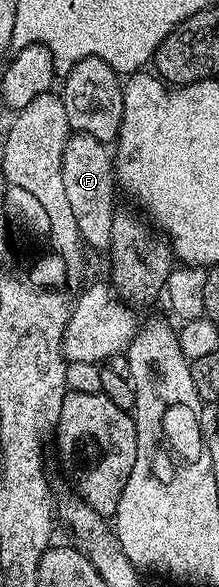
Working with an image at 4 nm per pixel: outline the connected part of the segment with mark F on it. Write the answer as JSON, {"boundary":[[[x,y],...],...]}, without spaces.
{"boundary":[[[74,132],[68,136],[62,152],[61,179],[84,244],[88,248],[106,250],[111,242],[112,215],[115,210],[113,195],[117,193],[113,159],[106,144],[84,133]]]}

